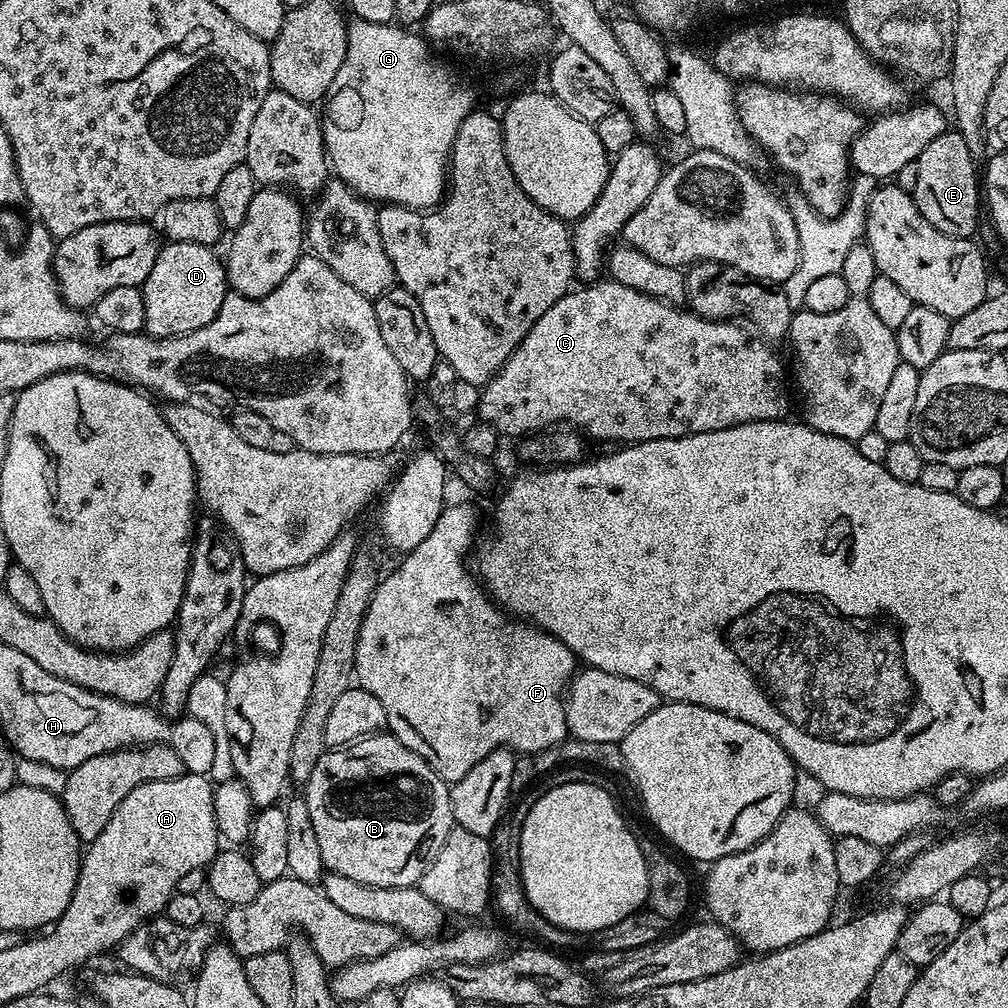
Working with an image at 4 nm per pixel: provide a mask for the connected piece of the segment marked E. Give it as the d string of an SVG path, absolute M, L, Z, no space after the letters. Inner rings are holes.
M945 130L938 138L934 138L934 142L930 142L930 146L926 146L926 150L922 150L916 160L918 182L914 182L912 200L918 206L922 218L926 218L930 226L942 230L942 234L975 237L976 227L980 224L980 212L982 216L982 180L978 175L978 168L976 172L976 164L977 157L970 154L970 149L966 147L966 138L962 138L962 134L955 130Z

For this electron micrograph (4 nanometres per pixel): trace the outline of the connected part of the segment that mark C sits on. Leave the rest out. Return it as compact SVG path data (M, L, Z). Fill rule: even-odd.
M601 278L587 286L580 286L570 290L522 338L522 342L510 354L508 361L497 370L496 375L483 385L478 392L478 404L480 400L479 419L483 423L494 426L501 437L516 436L523 438L529 434L535 434L553 426L571 426L579 430L589 441L592 440L617 440L617 445L627 446L641 444L647 440L665 440L666 438L682 438L690 434L702 434L714 430L726 430L730 426L738 426L755 420L783 420L788 413L788 384L784 381L784 364L771 352L769 345L763 339L755 335L748 336L747 327L739 328L739 323L725 322L723 320L707 320L697 316L691 310L683 307L667 304L653 296L642 294L638 290L630 290L630 286L622 286L617 280Z

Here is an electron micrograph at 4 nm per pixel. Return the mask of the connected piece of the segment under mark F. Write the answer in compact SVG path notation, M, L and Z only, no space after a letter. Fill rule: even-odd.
M449 503L442 510L438 522L434 522L434 530L414 550L403 557L400 568L385 575L379 581L370 598L370 606L366 610L366 618L362 618L362 630L358 630L358 646L356 647L355 683L366 689L378 702L382 702L382 710L386 710L387 731L402 742L414 754L418 754L446 782L455 782L466 778L470 766L482 762L486 754L499 748L510 748L520 754L540 752L543 748L553 748L555 744L564 743L569 735L568 722L564 717L566 689L578 668L578 661L572 651L556 636L551 636L543 628L520 618L513 618L501 605L497 604L482 587L475 575L468 573L464 559L468 556L468 547L476 536L476 512L468 504Z

